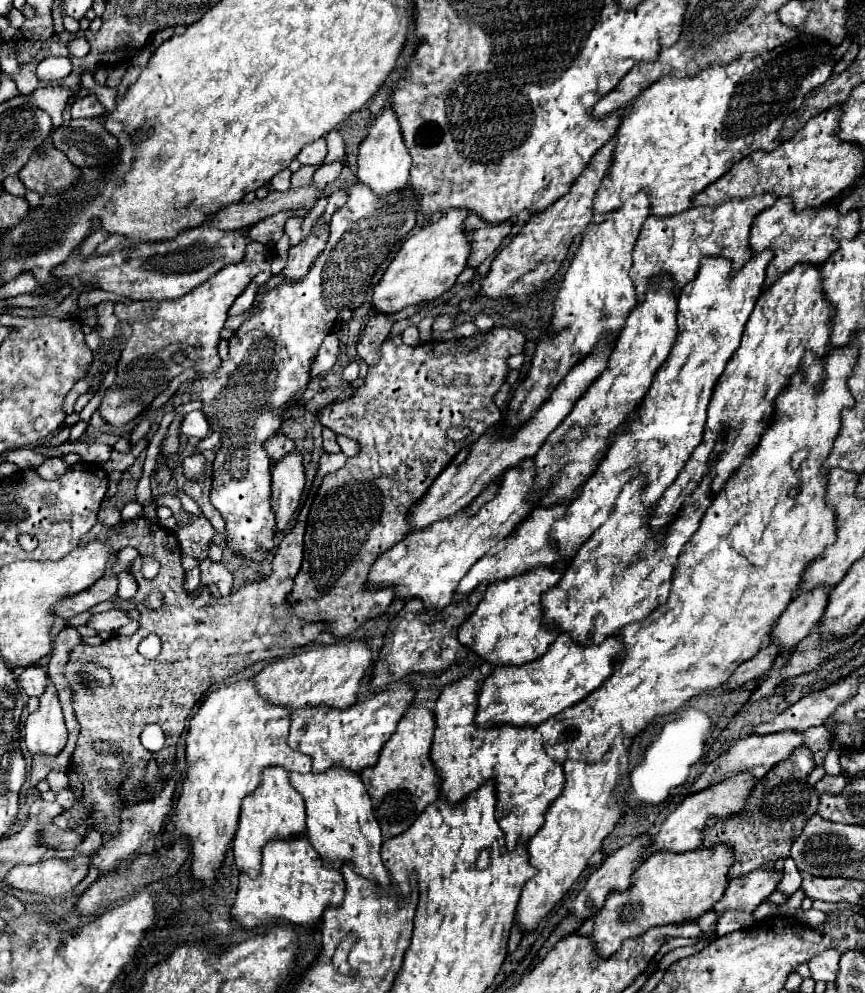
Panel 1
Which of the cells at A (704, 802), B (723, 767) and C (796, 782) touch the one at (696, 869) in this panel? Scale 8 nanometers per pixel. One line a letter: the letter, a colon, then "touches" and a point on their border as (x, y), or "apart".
A: touches (673, 851)
B: apart
C: touches (729, 848)

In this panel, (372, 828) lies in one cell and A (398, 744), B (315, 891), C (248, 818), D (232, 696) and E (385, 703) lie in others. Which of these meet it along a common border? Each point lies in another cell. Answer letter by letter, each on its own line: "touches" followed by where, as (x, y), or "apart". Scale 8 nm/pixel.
A: touches (372, 806)
B: touches (319, 854)
C: touches (302, 799)
D: touches (300, 773)
E: touches (336, 766)

